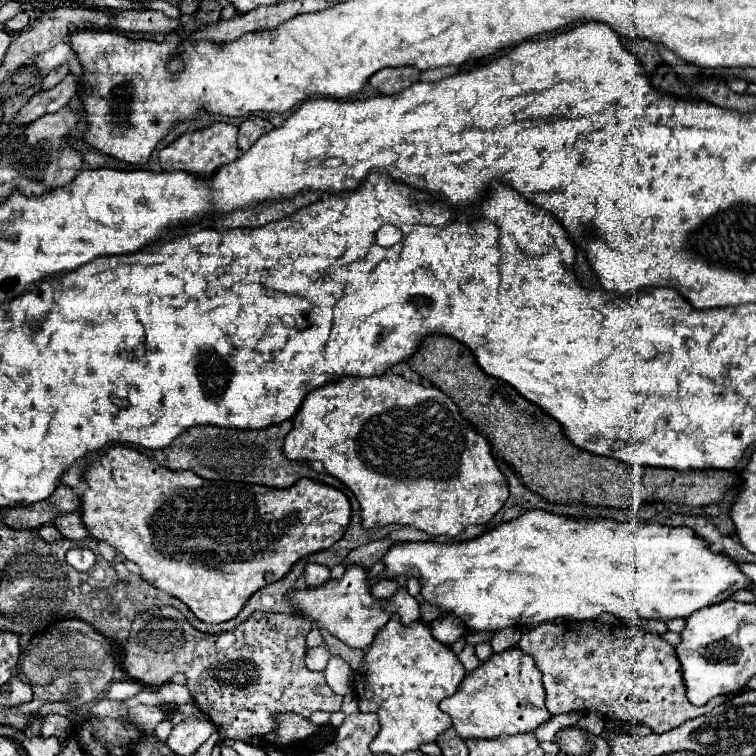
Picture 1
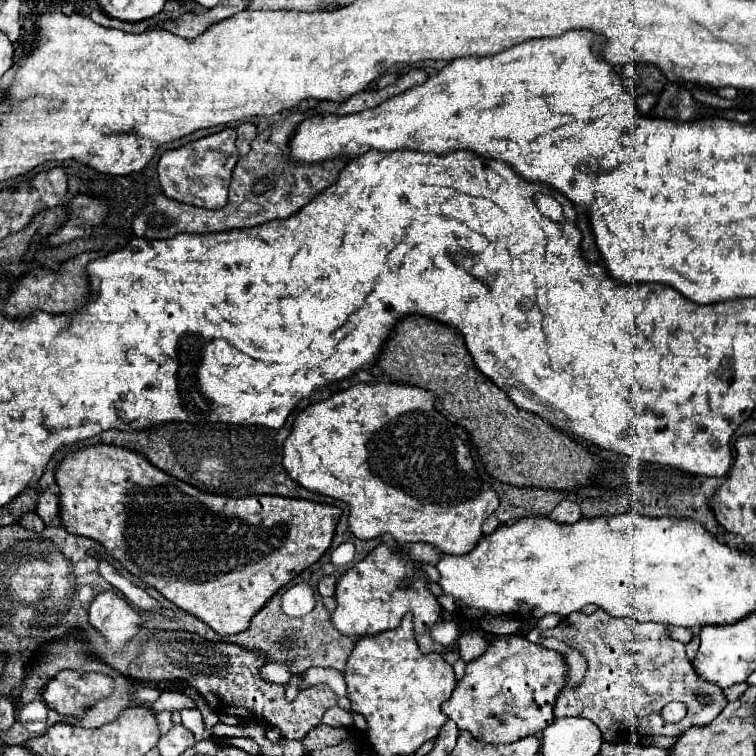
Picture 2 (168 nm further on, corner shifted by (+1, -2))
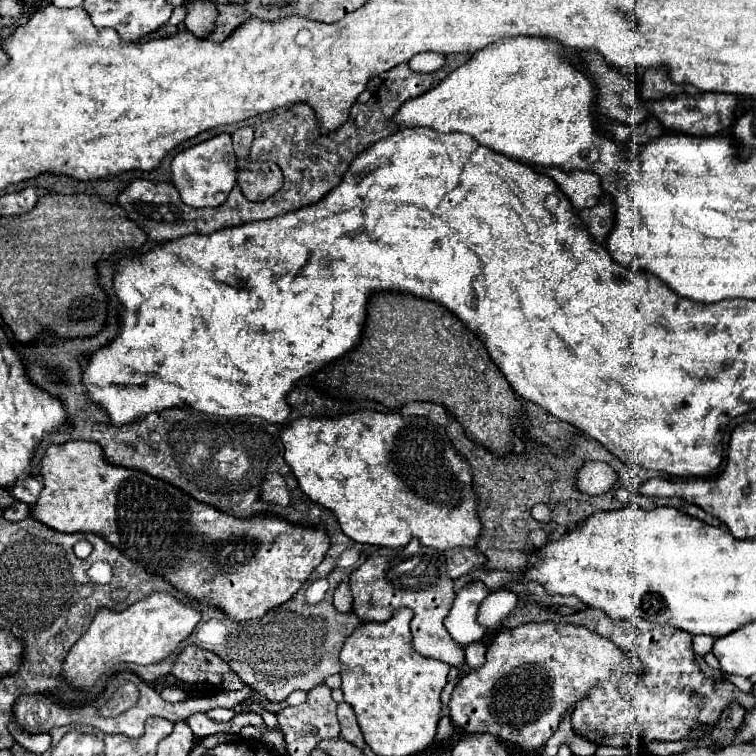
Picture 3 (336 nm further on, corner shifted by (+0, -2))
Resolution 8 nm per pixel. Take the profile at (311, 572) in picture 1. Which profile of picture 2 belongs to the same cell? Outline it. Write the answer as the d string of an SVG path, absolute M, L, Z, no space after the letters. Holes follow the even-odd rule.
M334 576L322 578L320 584L318 584L318 592L320 592L324 598L334 598L334 592L336 592L336 578L334 578Z

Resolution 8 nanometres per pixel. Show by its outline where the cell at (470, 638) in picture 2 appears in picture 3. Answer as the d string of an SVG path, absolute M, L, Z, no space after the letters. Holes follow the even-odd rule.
M473 642L465 646L465 664L469 668L479 668L485 662L485 646L483 642Z

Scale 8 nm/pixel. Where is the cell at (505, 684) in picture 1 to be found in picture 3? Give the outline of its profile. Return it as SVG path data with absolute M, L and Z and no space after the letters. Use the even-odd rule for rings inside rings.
M521 624L513 630L499 632L487 648L485 664L461 676L447 706L449 718L453 720L455 728L463 732L487 732L511 744L541 750L549 736L557 730L563 712L575 706L575 702L583 698L591 686L599 684L601 680L609 680L613 672L621 672L623 678L635 678L635 674L643 674L643 664L637 658L629 658L627 654L619 652L611 640L593 634L583 626Z

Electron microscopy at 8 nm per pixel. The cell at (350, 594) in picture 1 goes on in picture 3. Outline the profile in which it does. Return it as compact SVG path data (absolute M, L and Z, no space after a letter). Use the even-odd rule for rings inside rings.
M411 540L407 546L403 546L403 550L393 550L393 548L379 548L375 550L371 556L367 556L367 560L351 572L351 594L353 594L353 614L357 614L357 618L361 622L387 622L393 612L397 608L411 608L413 610L413 647L419 654L427 656L427 658L435 658L441 662L447 662L451 666L463 666L465 658L463 658L463 646L459 646L449 632L443 626L443 620L447 618L451 606L453 606L453 582L447 578L445 566L443 566L443 552L435 552L433 548L423 548L417 540Z

